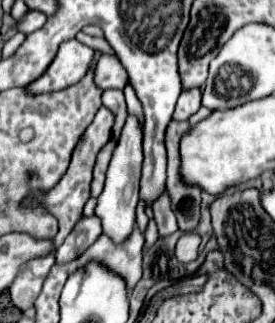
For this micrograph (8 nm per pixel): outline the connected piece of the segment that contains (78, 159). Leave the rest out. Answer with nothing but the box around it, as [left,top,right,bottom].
[22,107,114,247]

